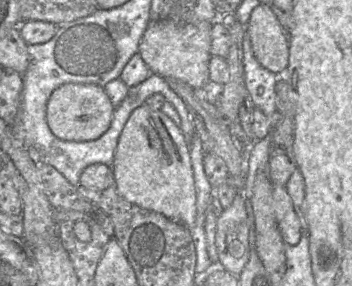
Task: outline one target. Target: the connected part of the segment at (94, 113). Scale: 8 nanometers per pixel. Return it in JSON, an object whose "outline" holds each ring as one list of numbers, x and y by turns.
{"outline":[[65,83,56,88,47,103,47,123,51,132,65,141,92,141,110,127,114,106,104,87,96,84]]}

